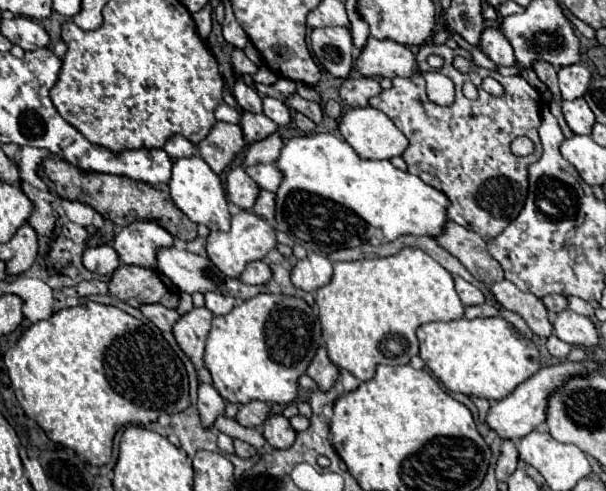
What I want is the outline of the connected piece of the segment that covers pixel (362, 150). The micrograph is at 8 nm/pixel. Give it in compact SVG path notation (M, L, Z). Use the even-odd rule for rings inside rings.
M375 107L349 109L341 117L339 131L361 159L391 159L409 147L407 137Z

